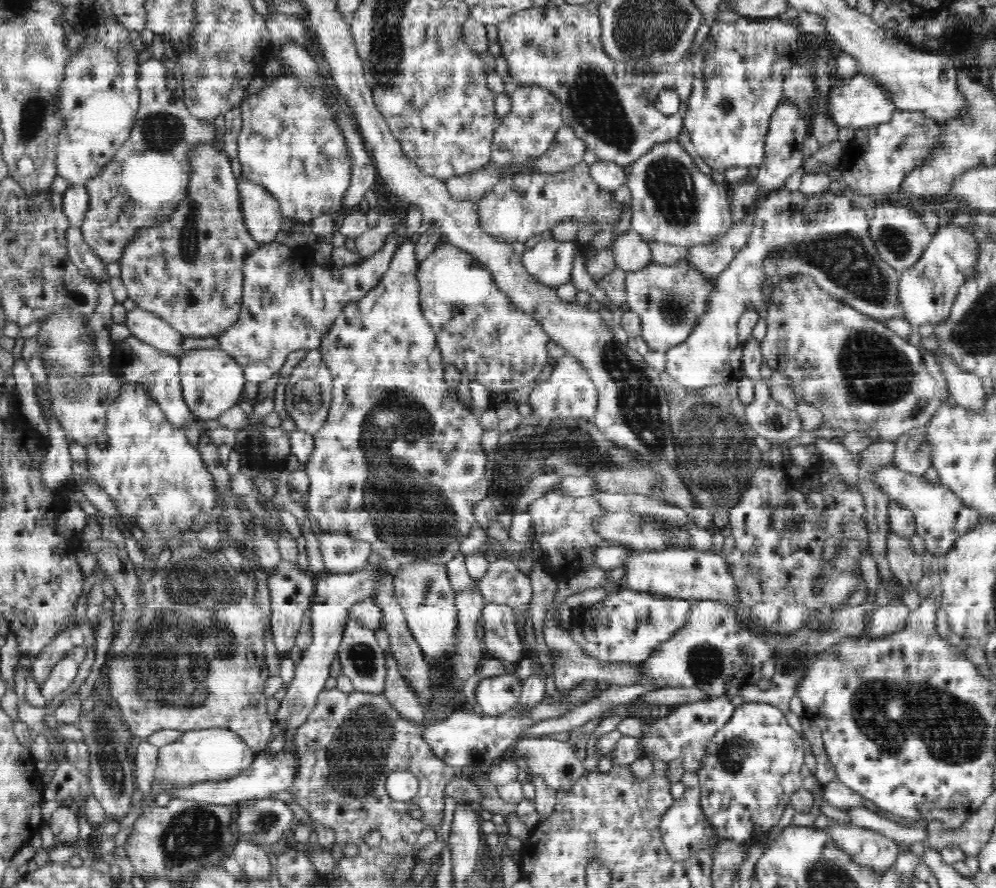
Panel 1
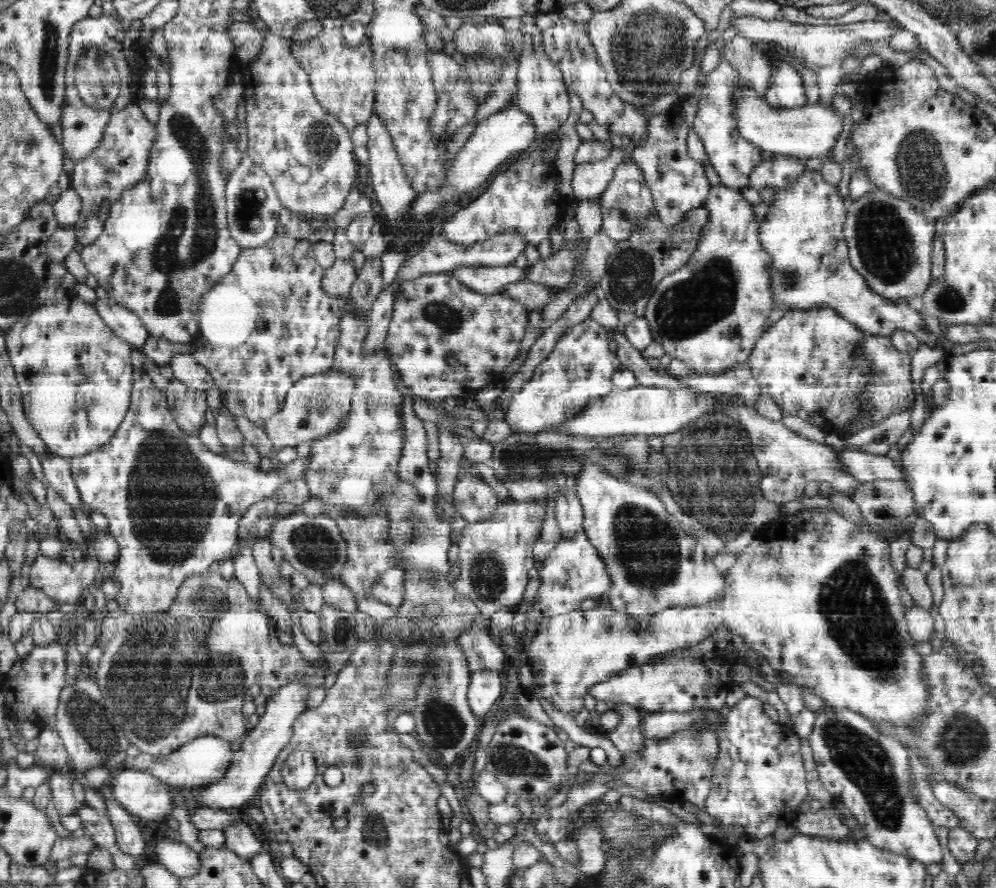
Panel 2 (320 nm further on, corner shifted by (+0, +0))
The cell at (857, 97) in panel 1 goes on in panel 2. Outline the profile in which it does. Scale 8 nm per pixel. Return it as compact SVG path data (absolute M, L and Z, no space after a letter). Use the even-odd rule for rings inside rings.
M748 87L742 89L733 100L733 119L739 135L754 147L778 156L798 157L802 160L826 156L842 131L842 116L833 106L822 106L816 102L798 108L777 109Z

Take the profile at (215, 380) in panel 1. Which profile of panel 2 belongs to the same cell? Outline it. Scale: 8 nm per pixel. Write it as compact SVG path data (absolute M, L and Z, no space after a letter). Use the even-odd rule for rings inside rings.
M176 354L167 361L165 366L169 366L174 373L173 379L184 383L189 388L208 392L216 388L208 370L202 365L198 365L196 360L189 354Z

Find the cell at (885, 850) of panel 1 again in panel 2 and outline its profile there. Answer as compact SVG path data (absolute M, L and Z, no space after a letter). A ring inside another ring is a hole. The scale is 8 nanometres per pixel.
M822 808L816 812L800 813L794 827L801 834L835 842L848 842L850 834L848 827L841 823L833 809Z

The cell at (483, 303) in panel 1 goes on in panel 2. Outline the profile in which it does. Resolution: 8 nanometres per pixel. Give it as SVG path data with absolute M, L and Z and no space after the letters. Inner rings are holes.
M448 272L422 274L399 284L383 346L412 396L426 398L428 403L442 403L450 397L461 402L482 389L505 383L504 370L519 354L529 313L521 302L499 293L474 292Z

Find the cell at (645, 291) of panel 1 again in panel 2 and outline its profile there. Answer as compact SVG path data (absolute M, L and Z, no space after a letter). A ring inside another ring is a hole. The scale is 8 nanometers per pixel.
M716 185L704 203L709 217L697 247L688 262L676 272L664 276L652 292L644 314L652 331L652 340L660 343L665 354L686 363L693 373L714 374L734 369L749 361L756 340L768 330L768 316L776 307L770 287L772 257L760 243L760 221L739 189Z

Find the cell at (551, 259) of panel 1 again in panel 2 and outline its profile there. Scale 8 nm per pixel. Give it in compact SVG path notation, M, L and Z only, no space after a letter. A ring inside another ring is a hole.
M512 263L506 266L472 265L459 266L448 273L474 292L494 294L506 285L524 280L528 268L518 268Z

